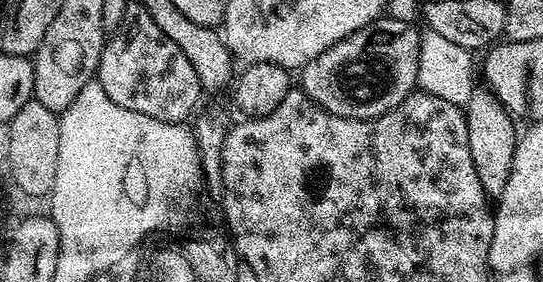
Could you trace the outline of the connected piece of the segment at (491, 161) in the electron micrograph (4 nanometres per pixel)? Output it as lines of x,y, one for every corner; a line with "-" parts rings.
486,88
475,89
464,113
468,124
468,148
472,152
472,164
476,164
476,176
480,176
486,195
496,200
504,192
504,184
508,184
508,176
512,172
512,160
520,137
519,131
514,131
516,119

